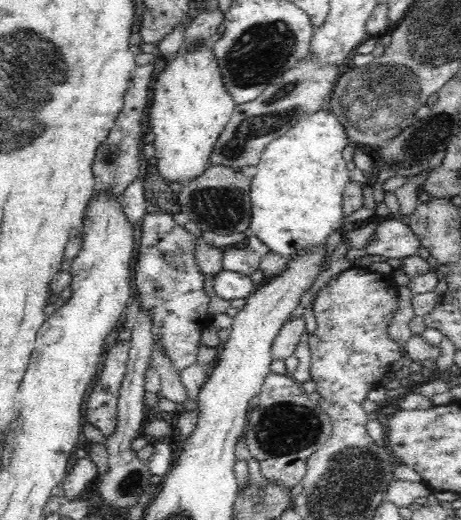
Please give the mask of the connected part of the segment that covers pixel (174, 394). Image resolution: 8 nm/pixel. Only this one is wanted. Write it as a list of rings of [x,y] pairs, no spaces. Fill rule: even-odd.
[[[153,339],[153,345],[151,345],[151,361],[161,376],[160,394],[181,408],[188,399],[185,385],[181,382],[180,373],[177,372],[171,360],[160,351],[160,343],[156,339]]]

